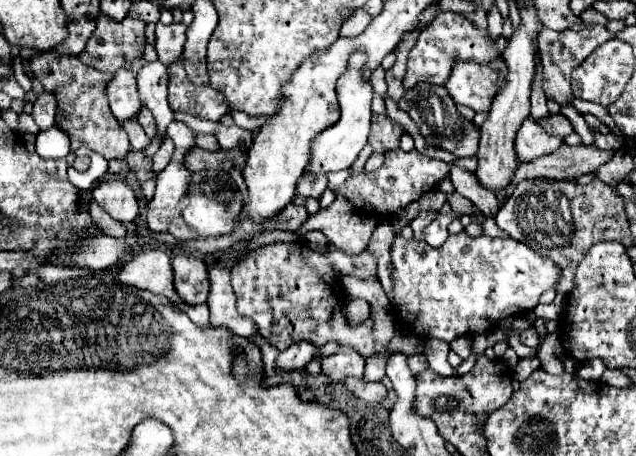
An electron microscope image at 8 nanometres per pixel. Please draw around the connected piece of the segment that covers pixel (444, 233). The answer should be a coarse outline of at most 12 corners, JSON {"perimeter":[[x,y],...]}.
{"perimeter":[[439,213],[425,227],[423,239],[431,247],[441,247],[449,237],[447,225],[457,213]]}

